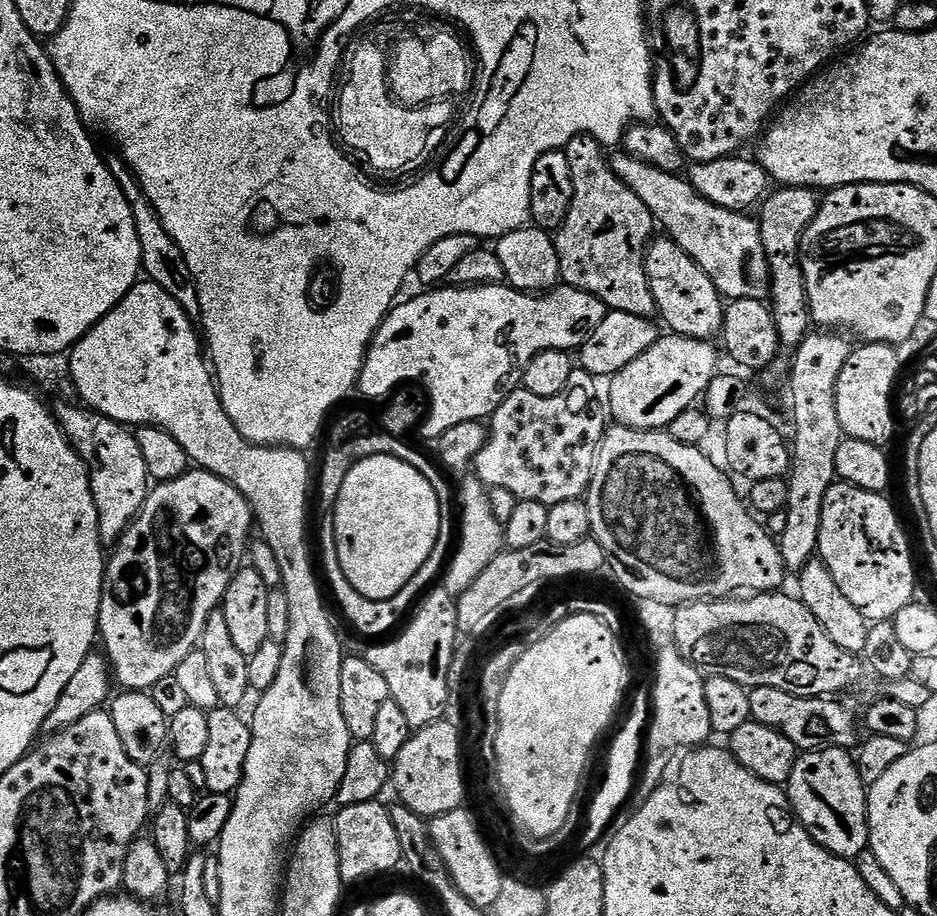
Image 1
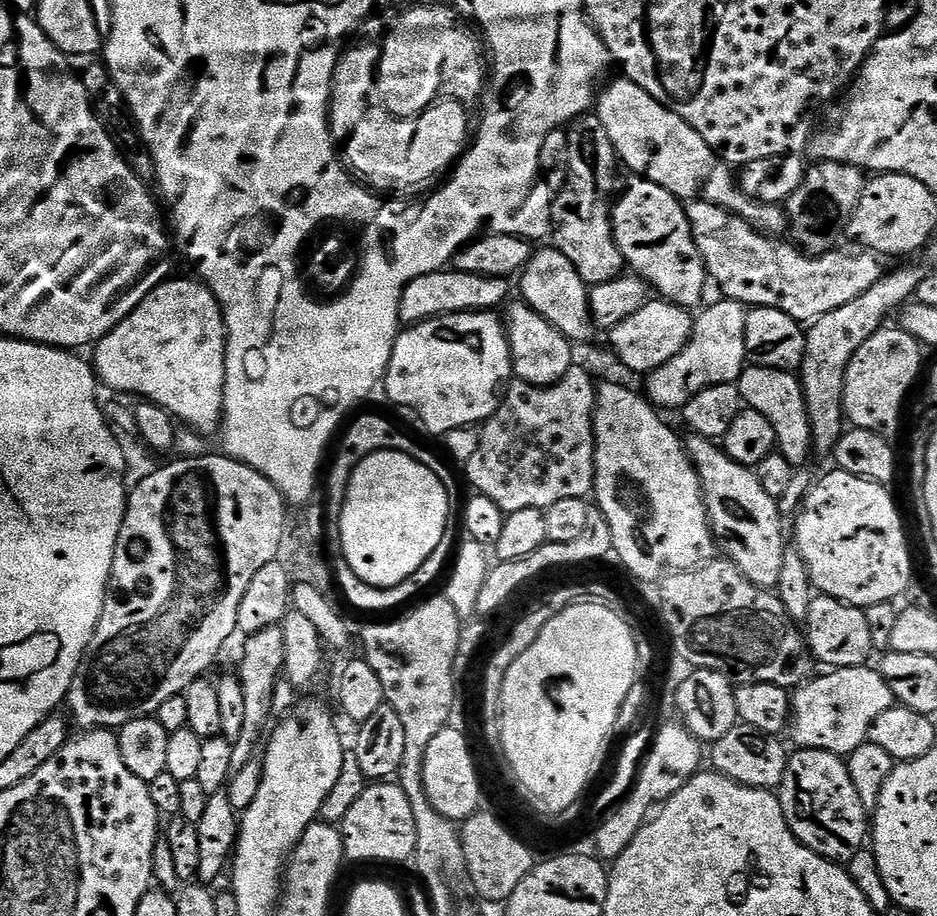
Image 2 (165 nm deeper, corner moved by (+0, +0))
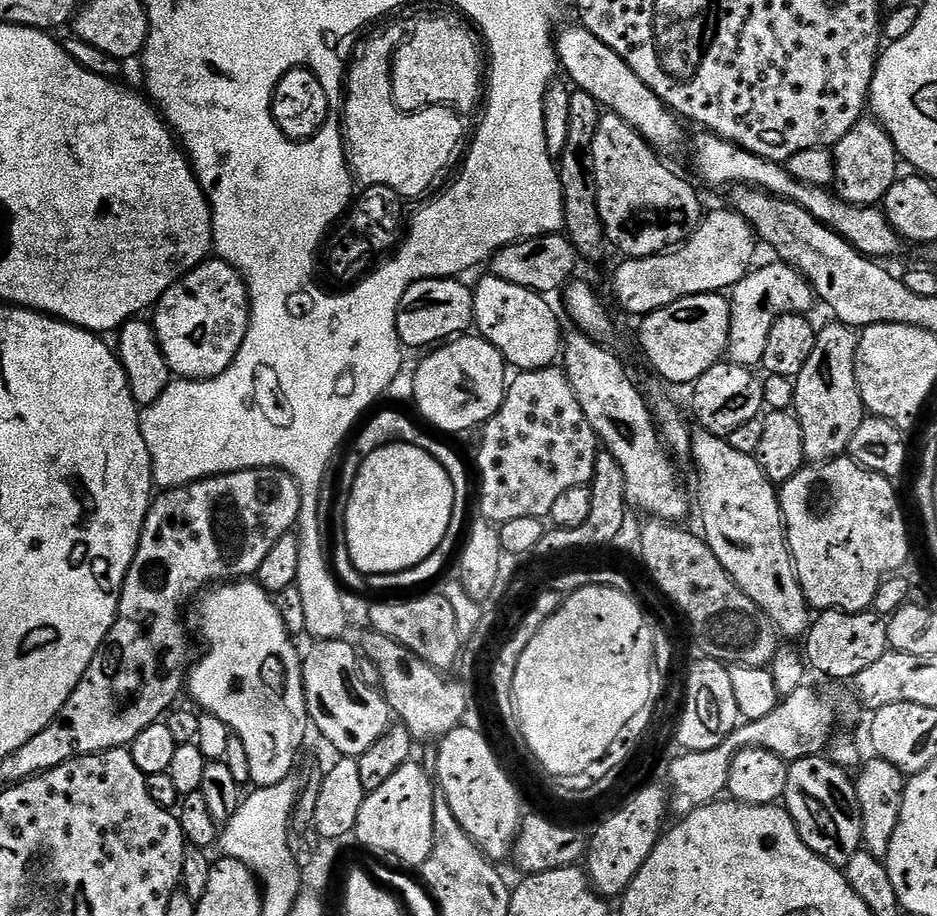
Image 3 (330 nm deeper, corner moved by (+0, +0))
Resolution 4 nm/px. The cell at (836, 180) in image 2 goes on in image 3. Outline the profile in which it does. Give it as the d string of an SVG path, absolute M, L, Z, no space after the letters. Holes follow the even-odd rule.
M862 118L834 146L834 159L836 161L835 183L840 184L838 196L847 204L857 206L876 206L883 201L885 194L894 186L898 179L896 164L898 153L890 134L875 118Z

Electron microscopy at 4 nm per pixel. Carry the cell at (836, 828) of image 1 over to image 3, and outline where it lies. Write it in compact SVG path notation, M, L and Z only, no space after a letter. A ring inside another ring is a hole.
M823 755L791 761L782 797L782 807L796 823L801 842L815 856L837 866L847 866L852 855L862 848L859 819L854 818L849 801L847 804L843 794L836 789L844 776L845 773Z

